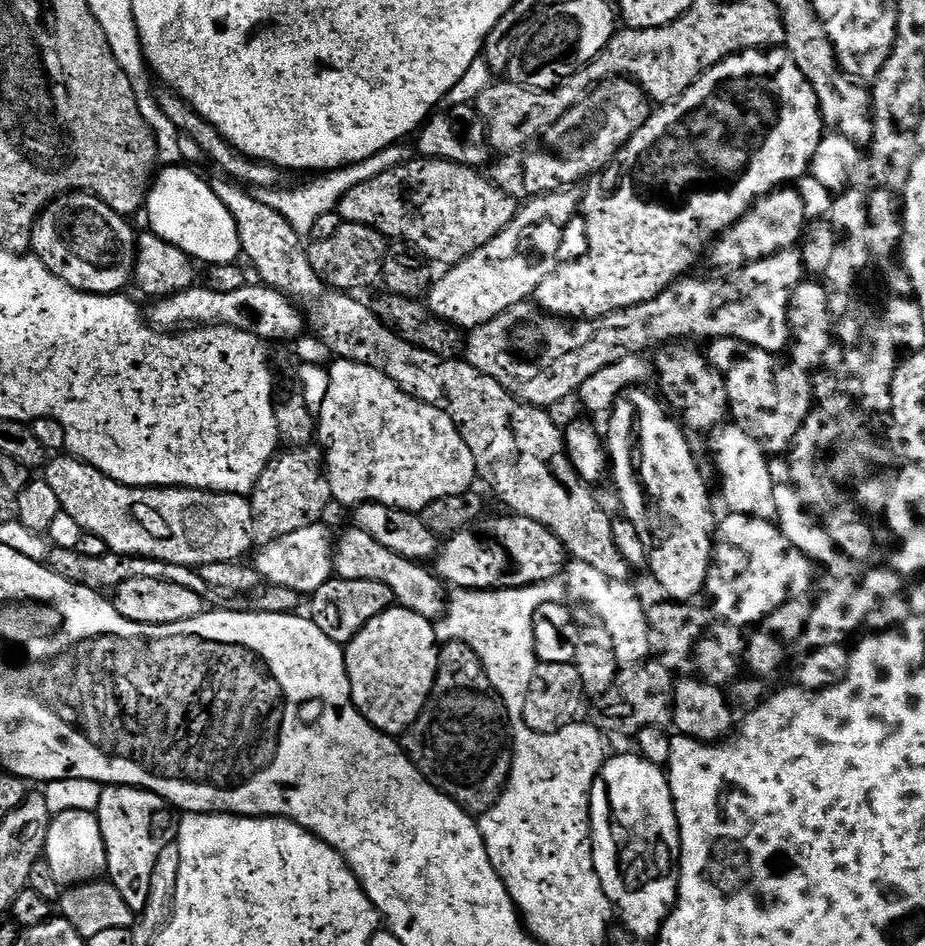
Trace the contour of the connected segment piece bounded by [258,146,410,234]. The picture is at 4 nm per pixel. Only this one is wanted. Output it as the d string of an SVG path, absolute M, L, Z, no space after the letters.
M404 146L383 148L377 156L371 156L357 164L350 164L346 168L329 170L317 175L315 178L309 179L312 181L309 184L302 185L301 188L280 189L280 186L261 187L258 192L258 199L266 206L281 212L286 218L286 222L290 222L290 226L294 226L296 232L307 234L319 222L320 216L326 215L331 208L332 211L339 209L340 199L350 190L354 190L354 186L358 186L367 180L372 180L378 174L405 163L409 159L410 153L400 147Z

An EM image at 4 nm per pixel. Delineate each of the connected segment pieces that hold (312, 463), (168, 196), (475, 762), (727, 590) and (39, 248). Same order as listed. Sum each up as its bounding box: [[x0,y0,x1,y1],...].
[[250,445,332,545],[146,166,241,264],[402,640,512,818],[706,514,814,625],[31,192,137,294]]

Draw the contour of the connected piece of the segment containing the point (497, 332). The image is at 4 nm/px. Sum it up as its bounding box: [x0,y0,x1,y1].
[466,248,806,410]

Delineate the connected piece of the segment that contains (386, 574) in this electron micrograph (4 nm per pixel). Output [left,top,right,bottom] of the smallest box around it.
[332,526,447,620]

